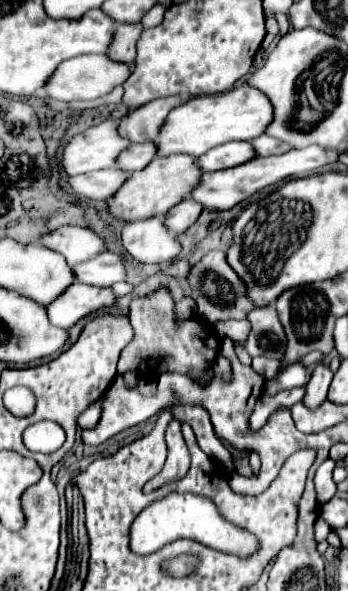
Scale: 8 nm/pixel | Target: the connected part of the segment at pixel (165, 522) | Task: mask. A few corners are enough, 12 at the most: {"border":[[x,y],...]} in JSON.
{"border":[[169,494],[131,524],[147,556],[179,538],[250,556],[253,534],[225,522],[211,500]]}

